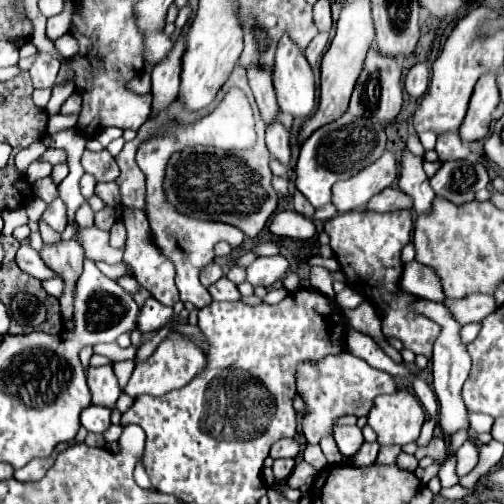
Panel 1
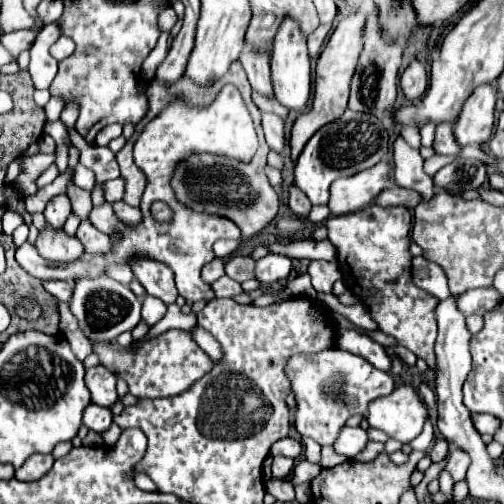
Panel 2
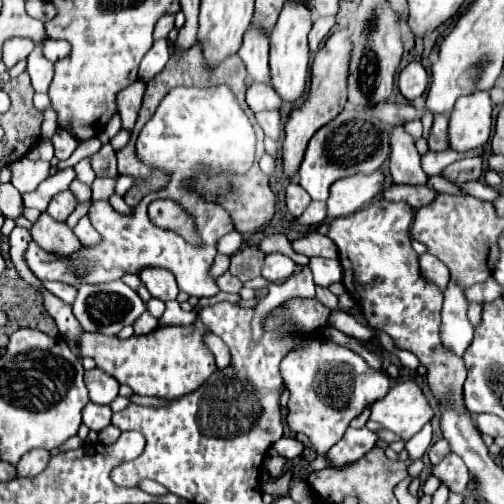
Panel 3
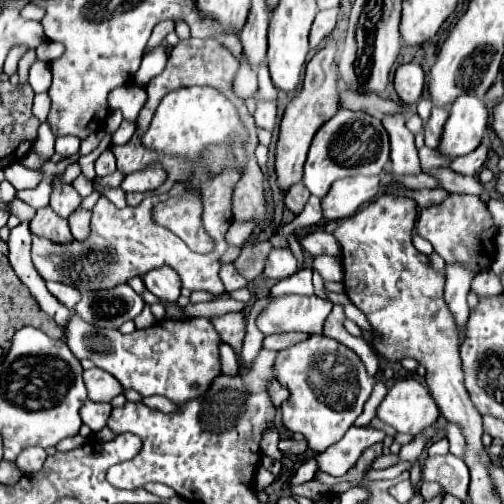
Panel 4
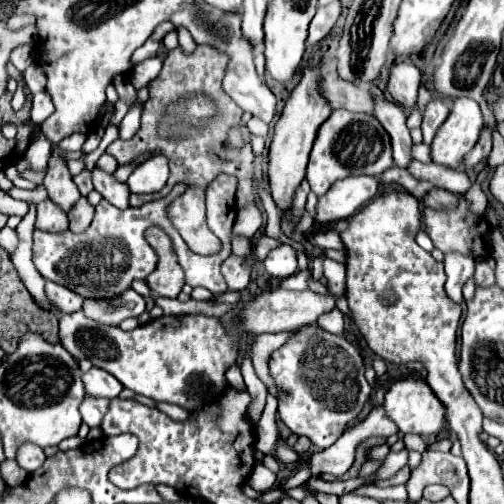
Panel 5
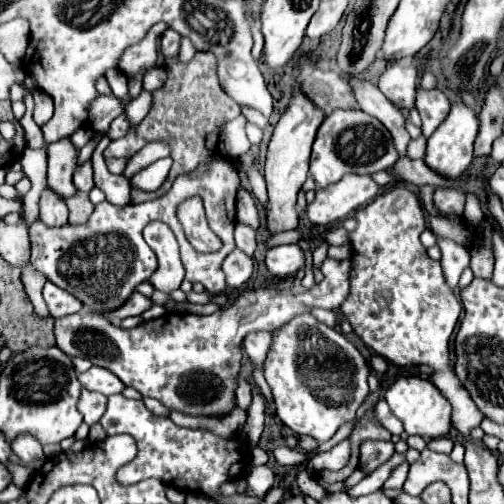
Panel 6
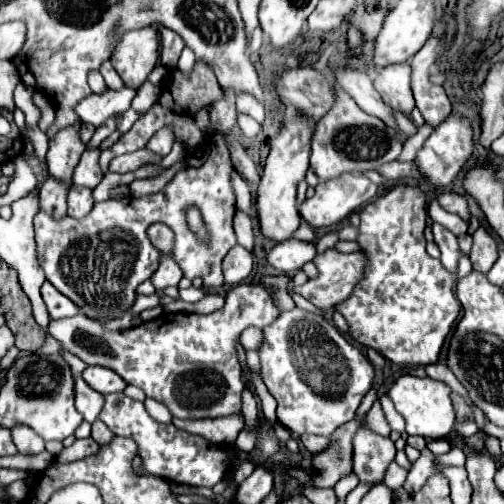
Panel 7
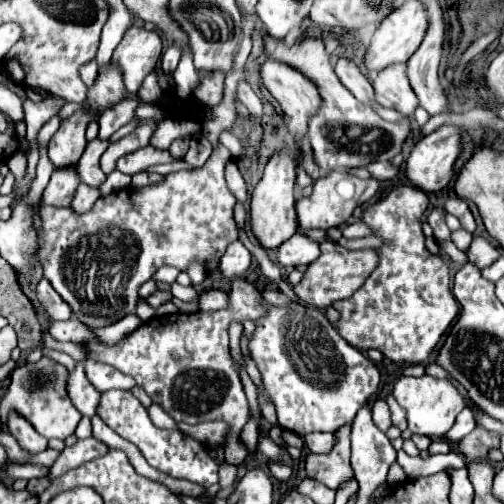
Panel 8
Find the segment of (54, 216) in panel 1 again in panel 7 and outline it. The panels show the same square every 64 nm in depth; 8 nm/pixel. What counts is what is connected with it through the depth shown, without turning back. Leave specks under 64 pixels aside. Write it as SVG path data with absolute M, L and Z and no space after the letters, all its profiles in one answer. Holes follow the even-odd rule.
M76 124L76 128L64 128L56 140L50 140L46 154L50 176L66 186L72 186L72 172L84 152L84 144L78 138L78 128L80 124Z

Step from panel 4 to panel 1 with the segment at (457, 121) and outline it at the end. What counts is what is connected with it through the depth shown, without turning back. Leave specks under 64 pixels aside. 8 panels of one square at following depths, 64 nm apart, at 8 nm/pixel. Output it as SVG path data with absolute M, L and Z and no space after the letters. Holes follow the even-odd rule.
M484 74L472 94L468 114L464 118L464 124L460 126L460 138L470 144L476 140L486 138L490 132L492 112L500 102L500 92L496 84L496 74Z

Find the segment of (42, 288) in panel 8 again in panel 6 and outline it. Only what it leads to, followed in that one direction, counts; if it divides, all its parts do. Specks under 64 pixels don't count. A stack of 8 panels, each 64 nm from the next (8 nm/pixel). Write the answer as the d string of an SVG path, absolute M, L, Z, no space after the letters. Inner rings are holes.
M46 282L44 284L44 300L48 304L48 310L54 318L60 318L60 316L68 316L68 314L74 314L74 312L80 312L84 308L84 304L74 298L70 292L58 288L56 284L52 282Z

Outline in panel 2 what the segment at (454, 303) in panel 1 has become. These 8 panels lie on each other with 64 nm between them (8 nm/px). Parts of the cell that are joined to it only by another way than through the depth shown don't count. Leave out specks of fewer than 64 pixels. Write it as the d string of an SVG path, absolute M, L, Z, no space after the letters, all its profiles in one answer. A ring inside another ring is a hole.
M494 288L464 292L464 296L456 298L456 306L464 314L464 318L474 316L474 314L484 316L486 312L494 310L498 302L500 302L500 294Z

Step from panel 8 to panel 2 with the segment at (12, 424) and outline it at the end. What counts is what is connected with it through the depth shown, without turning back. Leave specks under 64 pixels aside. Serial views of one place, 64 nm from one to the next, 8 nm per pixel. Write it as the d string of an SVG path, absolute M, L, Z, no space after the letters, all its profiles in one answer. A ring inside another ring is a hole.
M36 454L30 456L18 470L16 470L16 478L22 482L32 482L32 480L40 480L54 464L52 454Z

